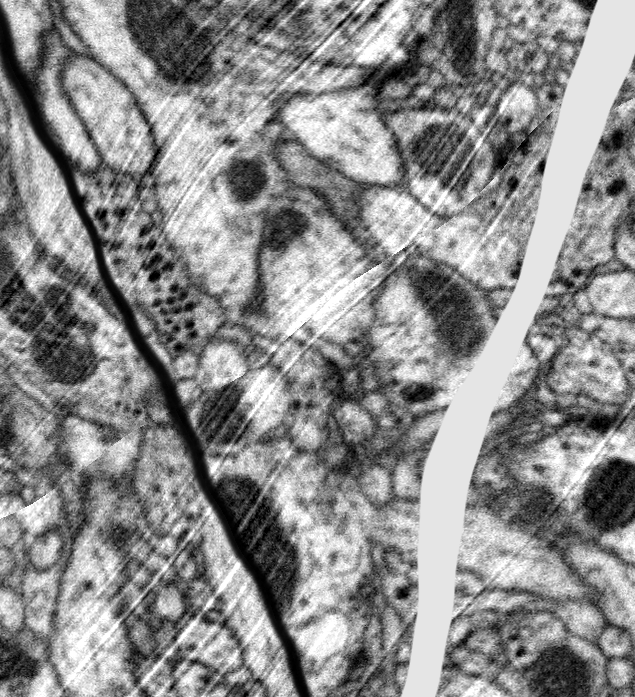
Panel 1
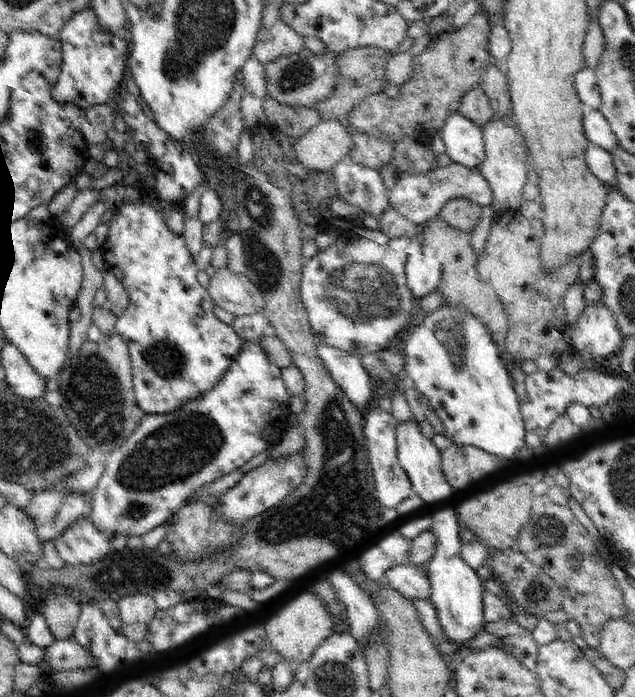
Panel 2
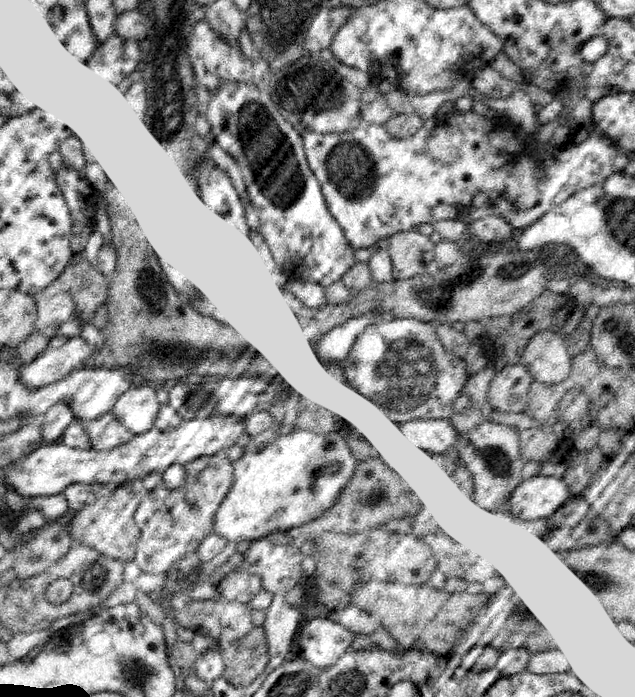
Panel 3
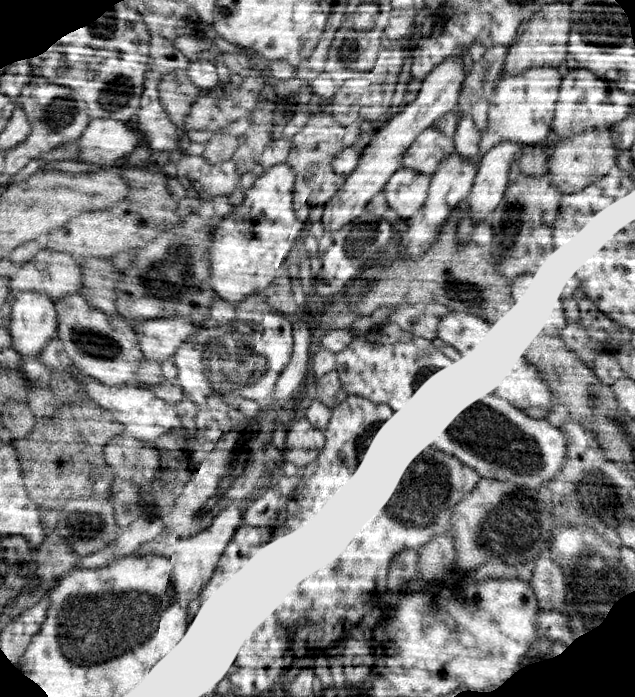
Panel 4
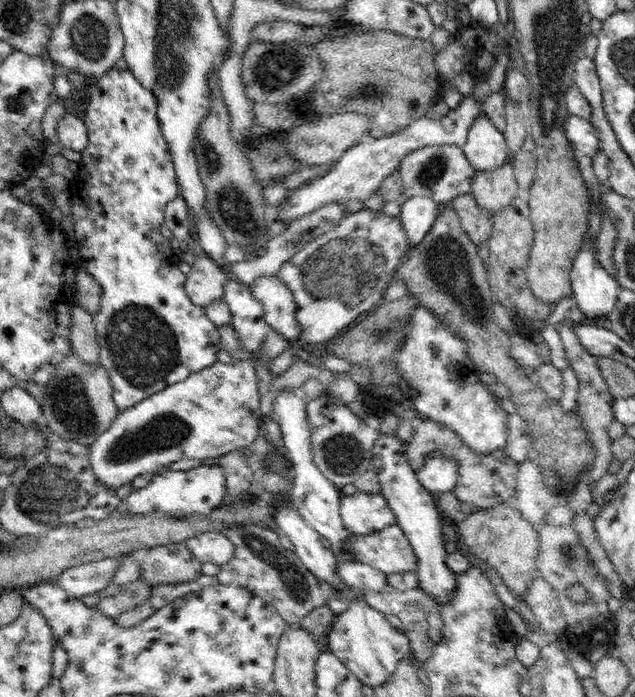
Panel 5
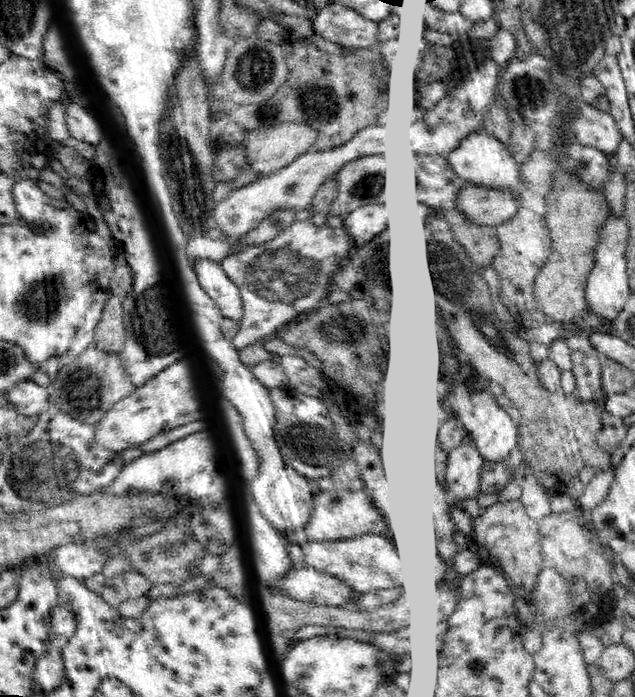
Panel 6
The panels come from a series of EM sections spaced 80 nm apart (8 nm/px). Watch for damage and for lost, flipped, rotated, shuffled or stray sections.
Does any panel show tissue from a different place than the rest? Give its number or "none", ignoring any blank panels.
1

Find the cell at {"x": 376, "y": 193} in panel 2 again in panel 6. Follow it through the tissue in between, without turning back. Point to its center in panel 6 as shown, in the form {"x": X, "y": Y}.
{"x": 243, "y": 210}

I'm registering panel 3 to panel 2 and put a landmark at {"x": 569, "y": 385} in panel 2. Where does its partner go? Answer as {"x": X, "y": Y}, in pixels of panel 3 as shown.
{"x": 284, "y": 594}

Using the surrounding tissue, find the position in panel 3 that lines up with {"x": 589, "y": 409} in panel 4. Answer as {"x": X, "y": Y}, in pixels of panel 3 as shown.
{"x": 178, "y": 115}

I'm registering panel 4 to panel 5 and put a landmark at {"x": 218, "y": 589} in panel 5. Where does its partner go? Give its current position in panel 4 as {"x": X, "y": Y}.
{"x": 588, "y": 290}

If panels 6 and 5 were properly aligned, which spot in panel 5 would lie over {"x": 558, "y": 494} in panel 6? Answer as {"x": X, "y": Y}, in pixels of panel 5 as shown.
{"x": 566, "y": 505}

